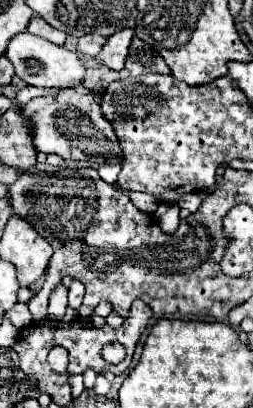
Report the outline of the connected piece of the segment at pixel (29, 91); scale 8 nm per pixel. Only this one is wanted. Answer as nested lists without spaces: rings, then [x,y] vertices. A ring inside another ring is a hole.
[[[27,85],[27,87],[23,87],[21,91],[19,91],[19,107],[23,107],[27,101],[31,101],[33,97],[40,97],[45,95],[57,95],[63,89],[59,88],[51,88],[51,89],[39,89],[39,87],[31,87],[31,85]]]

